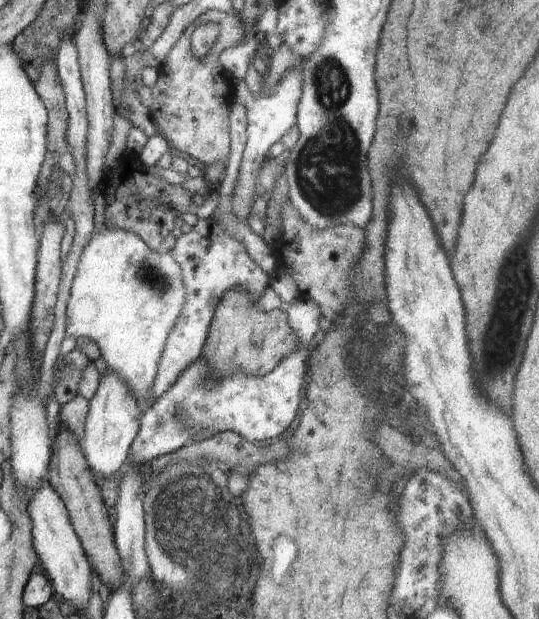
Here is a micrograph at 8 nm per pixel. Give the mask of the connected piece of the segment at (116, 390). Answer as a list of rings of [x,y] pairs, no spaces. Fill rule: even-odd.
[[[107,368],[101,377],[98,391],[89,403],[80,451],[84,453],[94,475],[109,480],[120,473],[128,459],[131,445],[140,431],[140,419],[143,413],[132,397],[129,387],[114,372]]]

